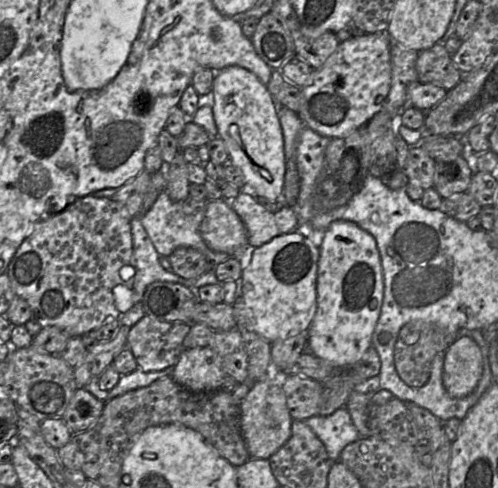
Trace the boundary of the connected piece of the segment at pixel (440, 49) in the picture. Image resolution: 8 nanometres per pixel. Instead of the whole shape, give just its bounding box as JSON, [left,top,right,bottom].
[416,43,462,91]

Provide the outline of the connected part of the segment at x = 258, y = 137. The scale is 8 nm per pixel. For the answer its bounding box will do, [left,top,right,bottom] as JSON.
[211,65,285,201]

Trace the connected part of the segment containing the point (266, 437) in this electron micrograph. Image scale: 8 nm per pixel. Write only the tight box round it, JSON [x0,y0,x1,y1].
[239,368,293,459]

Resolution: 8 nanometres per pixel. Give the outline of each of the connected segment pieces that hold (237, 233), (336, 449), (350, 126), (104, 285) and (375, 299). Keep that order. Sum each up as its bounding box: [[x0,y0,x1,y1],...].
[[199,199,248,257],[303,407,360,461],[298,32,391,138],[7,195,136,337],[307,220,384,368]]

